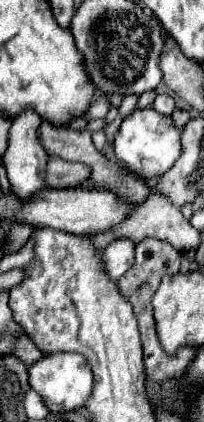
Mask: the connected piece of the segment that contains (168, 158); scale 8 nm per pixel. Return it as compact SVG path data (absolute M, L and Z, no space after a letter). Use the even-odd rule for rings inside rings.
M153 108L135 110L121 122L121 128L113 142L113 150L115 150L115 156L121 162L125 162L125 166L133 174L139 174L139 178L143 178L143 180L159 178L179 160L181 130L173 124L171 116L163 116L163 114L155 112Z

